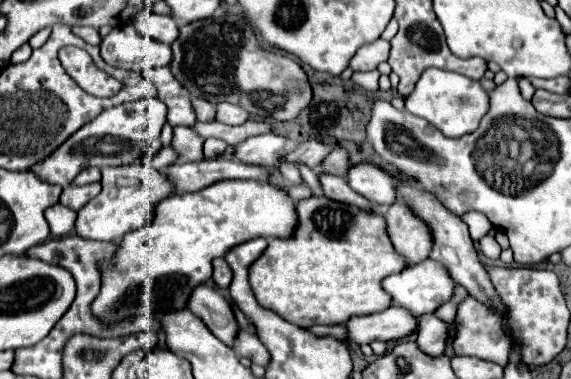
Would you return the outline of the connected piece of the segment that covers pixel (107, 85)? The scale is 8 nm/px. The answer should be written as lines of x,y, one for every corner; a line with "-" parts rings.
65,46
59,50
59,60
65,66
67,74
81,86
85,92
95,96
113,94
113,78
99,70
85,50
75,46

